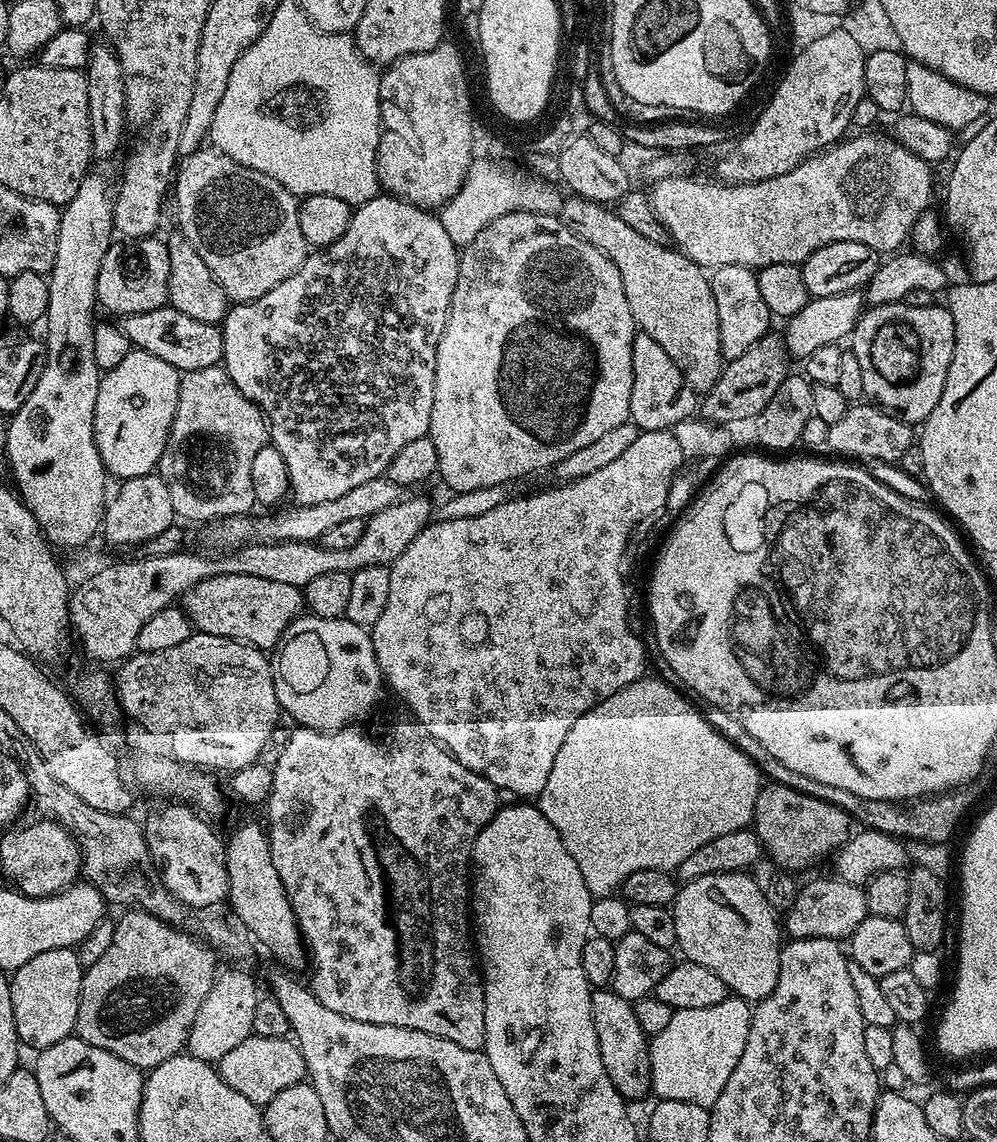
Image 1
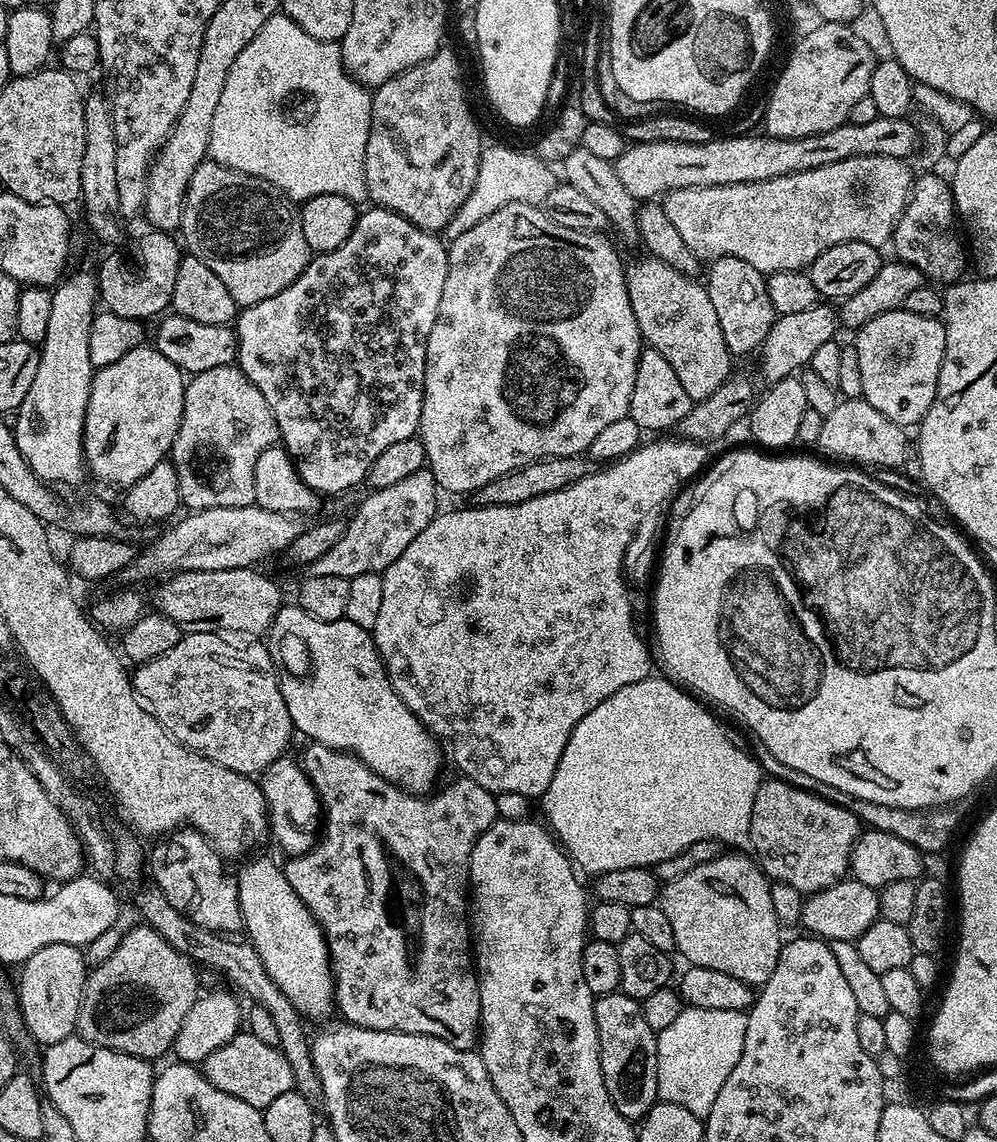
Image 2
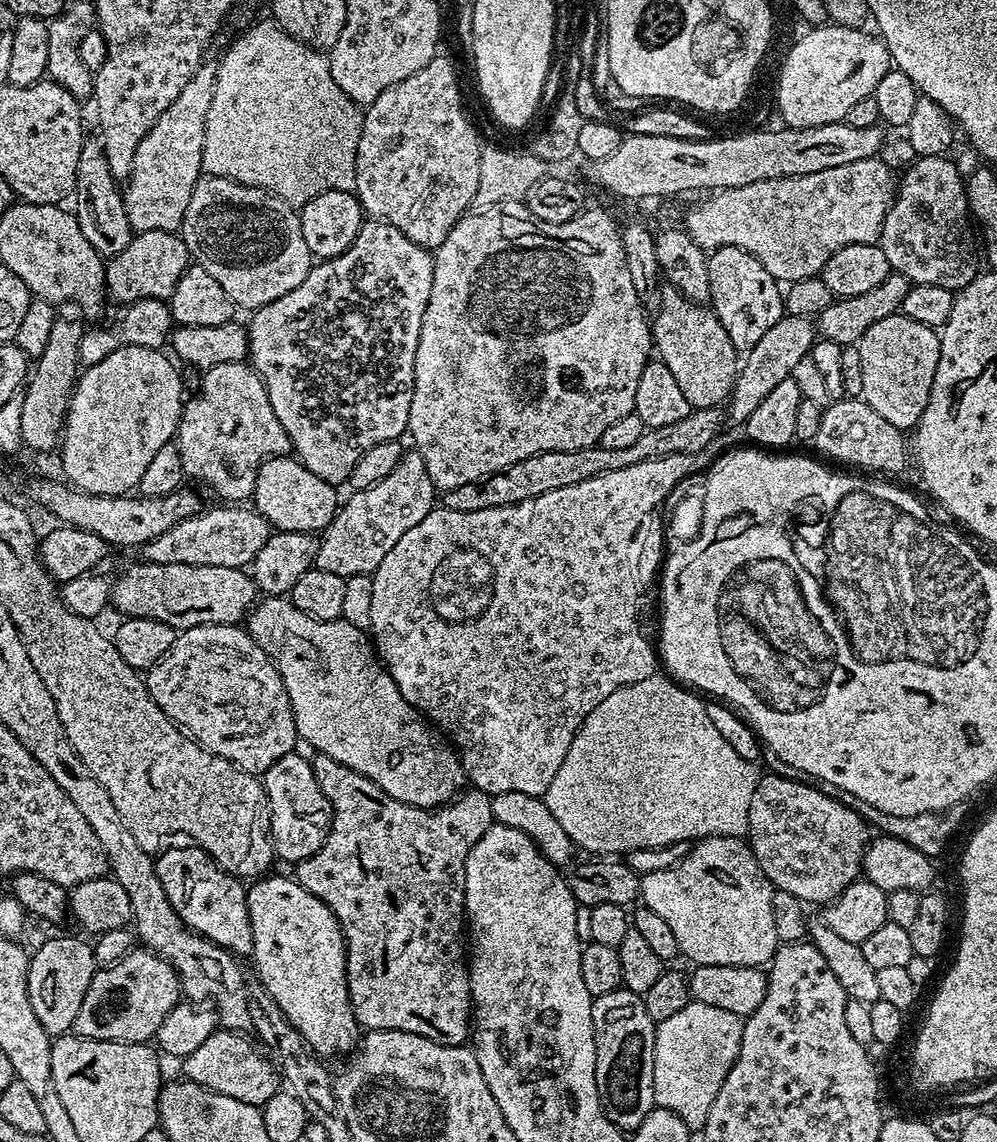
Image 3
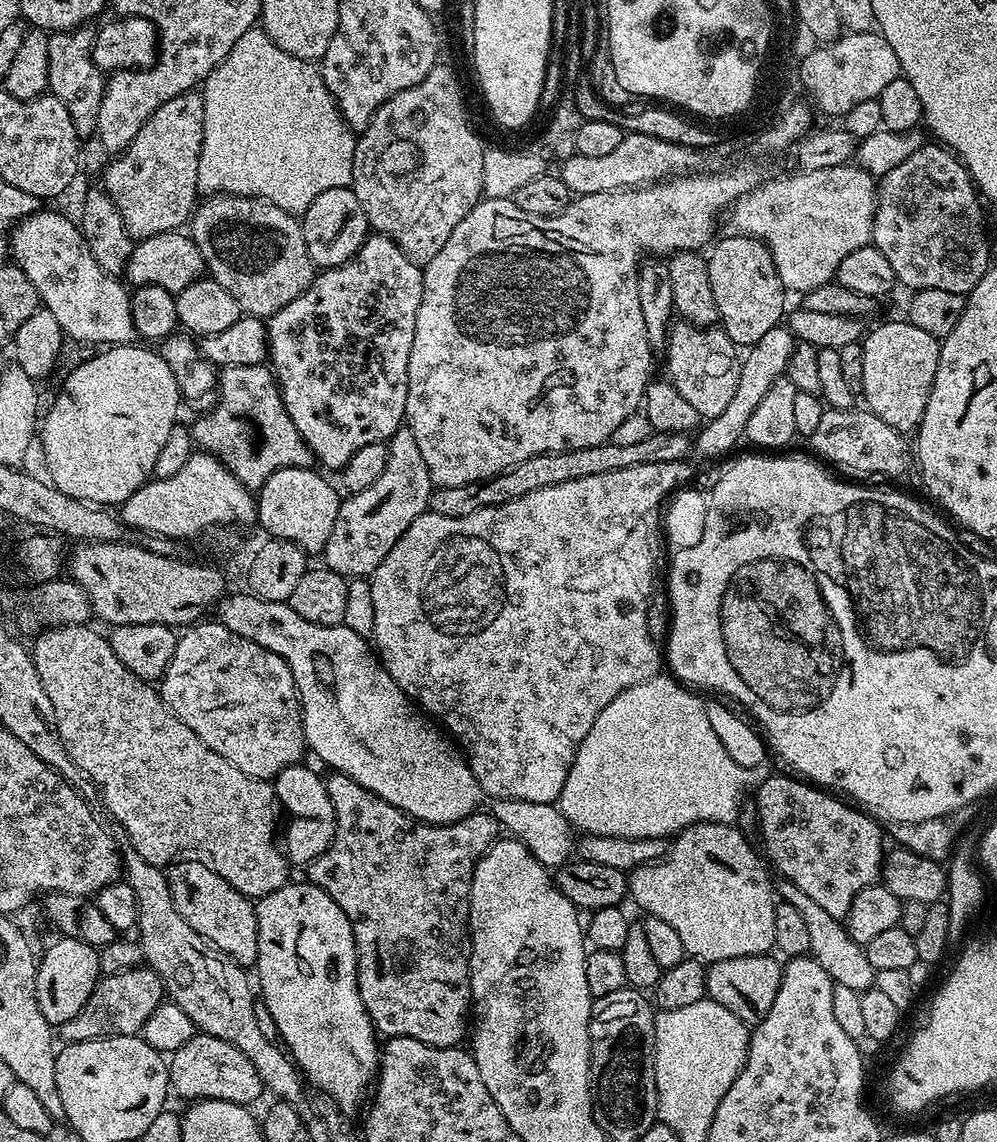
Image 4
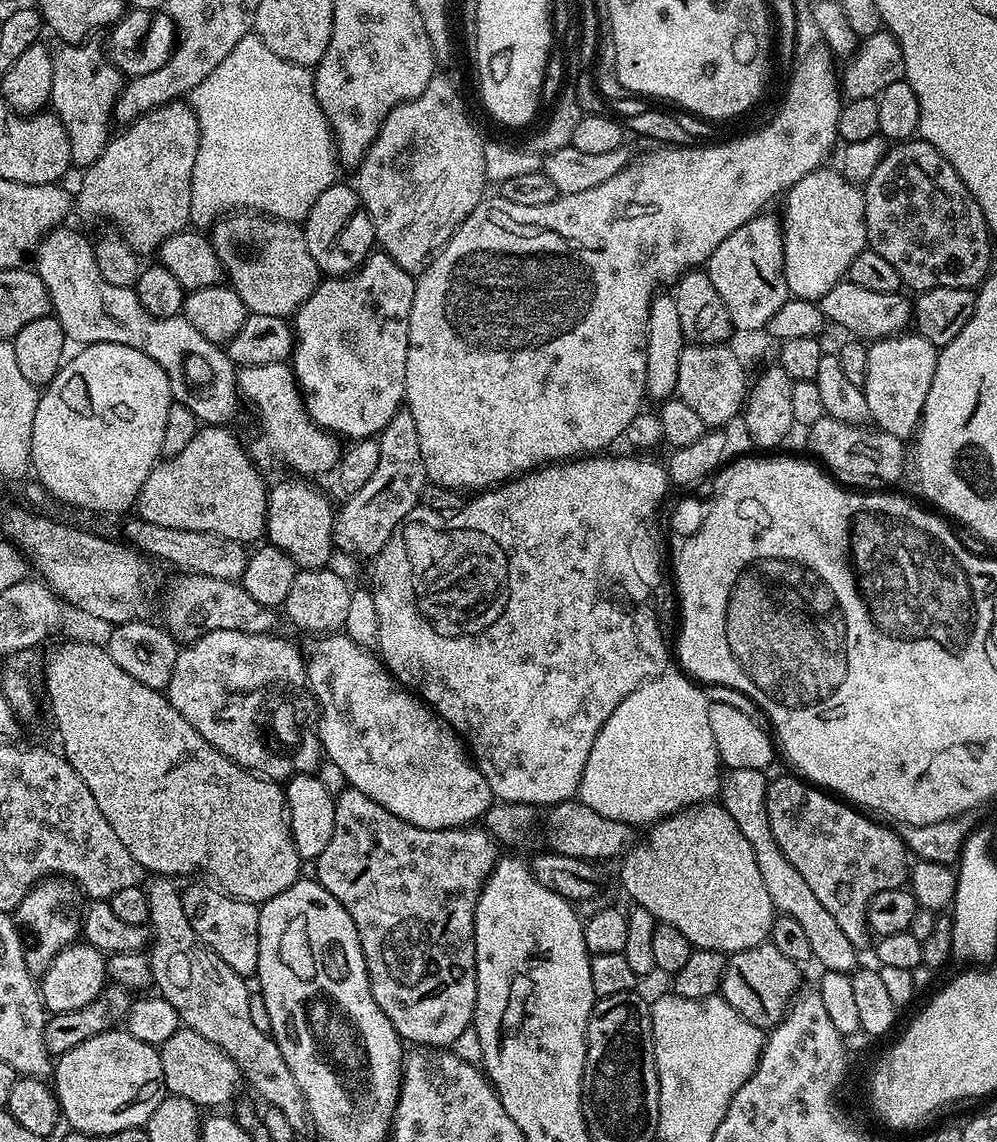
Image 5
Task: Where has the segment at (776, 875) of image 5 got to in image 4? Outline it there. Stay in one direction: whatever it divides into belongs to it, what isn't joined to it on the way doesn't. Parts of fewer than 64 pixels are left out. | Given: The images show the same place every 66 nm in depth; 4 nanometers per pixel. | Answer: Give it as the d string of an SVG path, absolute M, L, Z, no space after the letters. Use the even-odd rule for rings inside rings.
M784 882L781 885L781 888L780 885L778 888L779 899L783 903L798 906L798 910L802 910L802 919L806 922L810 933L810 946L812 947L810 955L818 962L818 966L822 966L822 970L826 970L826 974L830 974L833 985L850 986L850 990L858 993L866 992L873 987L877 971L874 966L870 966L870 958L865 945L856 942L849 934L847 927L830 914L826 914L826 910L822 910L818 902L806 898L806 894L802 894L802 890L798 890L796 884Z

